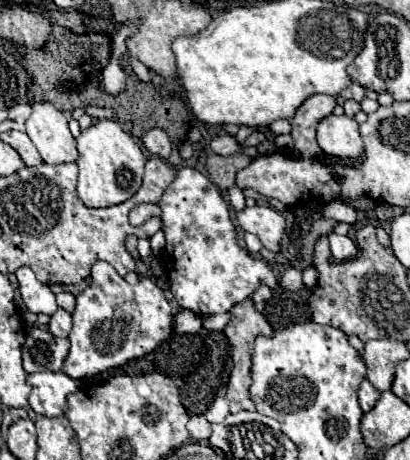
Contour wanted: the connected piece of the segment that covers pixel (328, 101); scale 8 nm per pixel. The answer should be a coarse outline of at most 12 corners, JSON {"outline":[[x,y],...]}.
{"outline":[[332,95],[308,97],[292,117],[294,153],[320,159],[316,125],[332,113]]}

